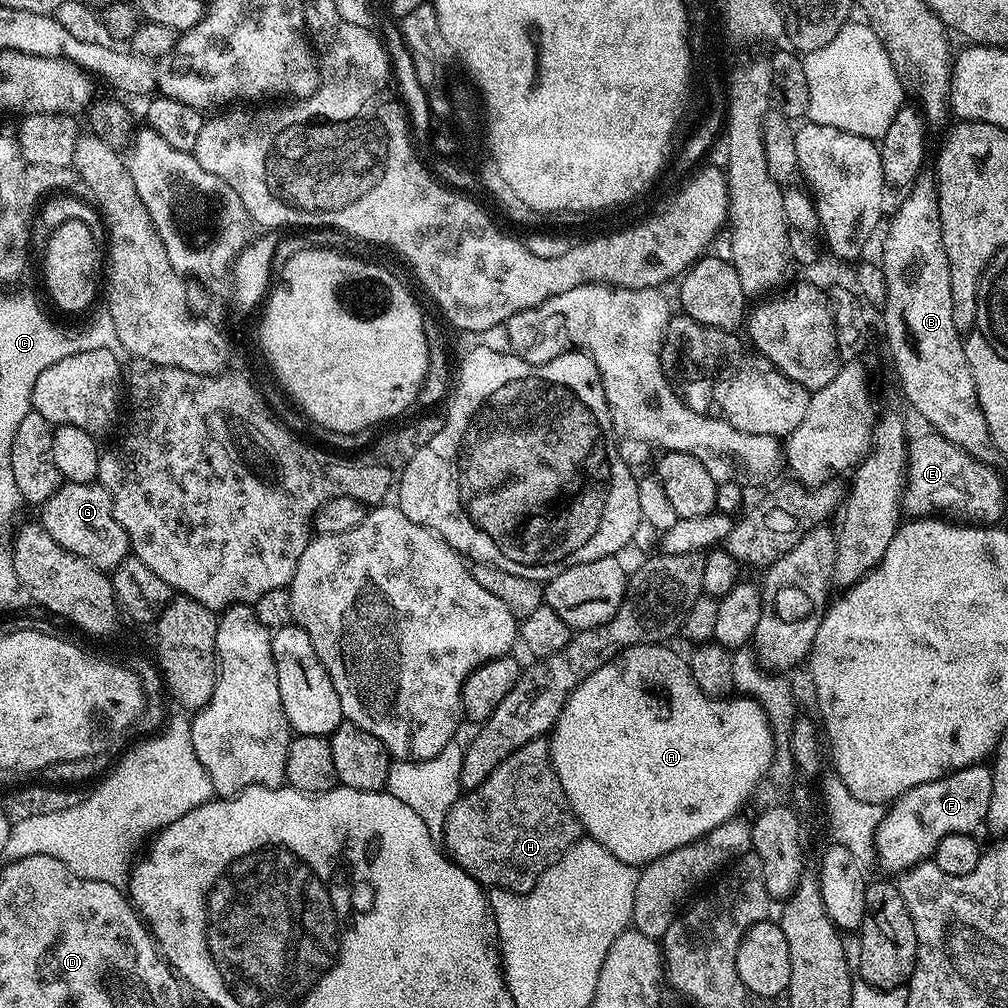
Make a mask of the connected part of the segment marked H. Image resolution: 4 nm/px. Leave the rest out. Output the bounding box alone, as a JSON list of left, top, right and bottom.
[443,738,581,892]

